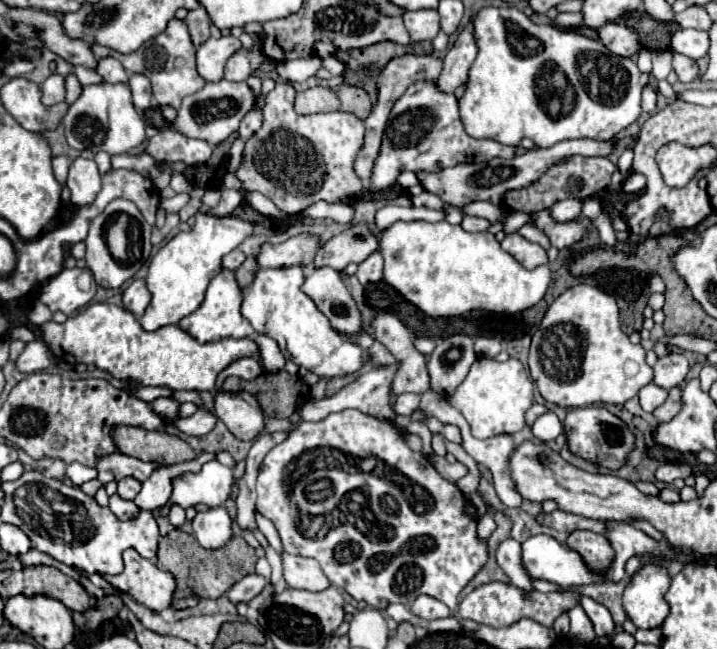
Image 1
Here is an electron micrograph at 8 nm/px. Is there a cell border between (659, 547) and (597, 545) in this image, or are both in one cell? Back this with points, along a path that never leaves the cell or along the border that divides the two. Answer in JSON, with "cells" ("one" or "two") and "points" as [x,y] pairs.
{"cells":"two","points":[[605,533],[608,542],[611,542],[613,550],[612,569],[609,571],[609,574],[605,577]]}

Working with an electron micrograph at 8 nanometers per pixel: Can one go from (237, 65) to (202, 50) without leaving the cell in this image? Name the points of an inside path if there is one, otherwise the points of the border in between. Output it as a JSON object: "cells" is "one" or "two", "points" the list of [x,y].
{"cells":"two","points":[[224,78],[224,68],[227,64],[227,61],[229,60],[229,57],[231,57],[231,55],[234,55],[235,51],[238,51],[242,48]]}

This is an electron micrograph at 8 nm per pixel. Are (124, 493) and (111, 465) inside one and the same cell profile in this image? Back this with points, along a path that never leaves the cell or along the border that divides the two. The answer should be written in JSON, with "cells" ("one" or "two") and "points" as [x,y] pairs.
{"cells":"two","points":[[116,482],[119,482],[121,479],[127,477],[134,477],[135,479],[138,479],[142,484]]}

